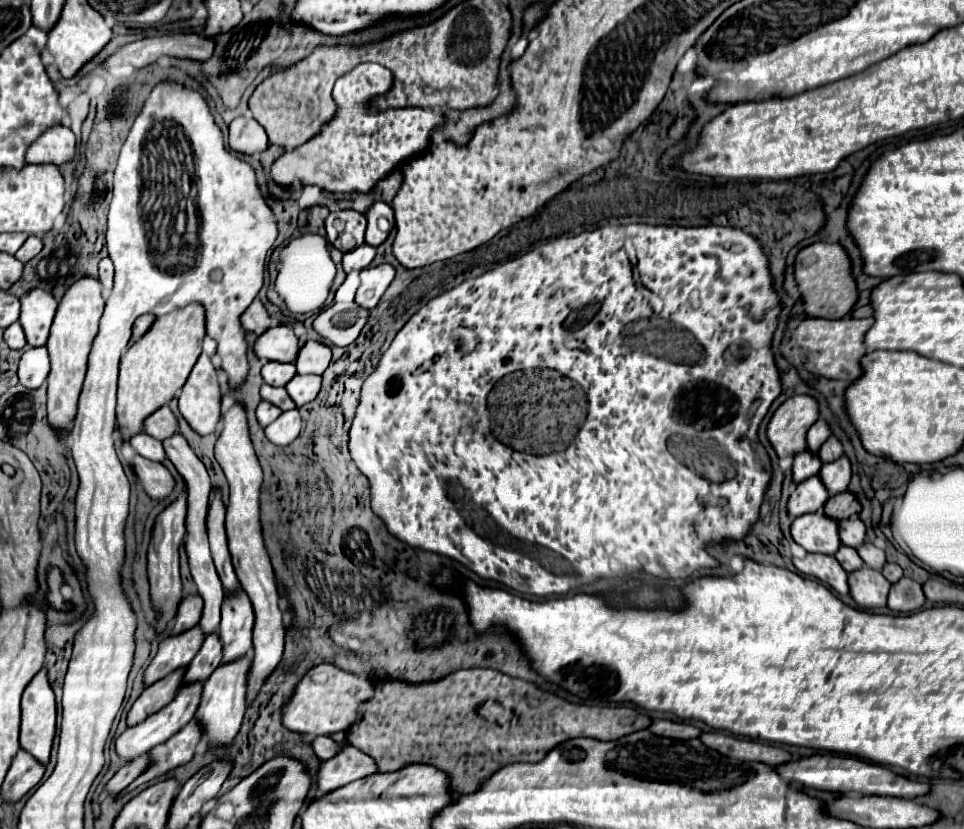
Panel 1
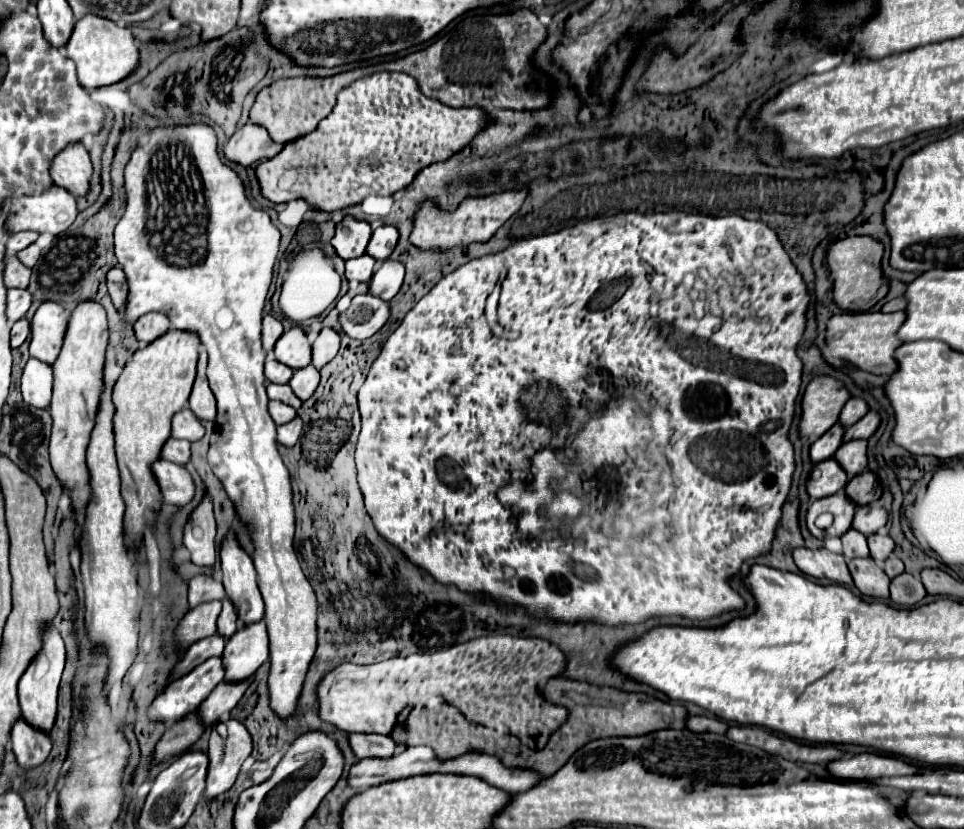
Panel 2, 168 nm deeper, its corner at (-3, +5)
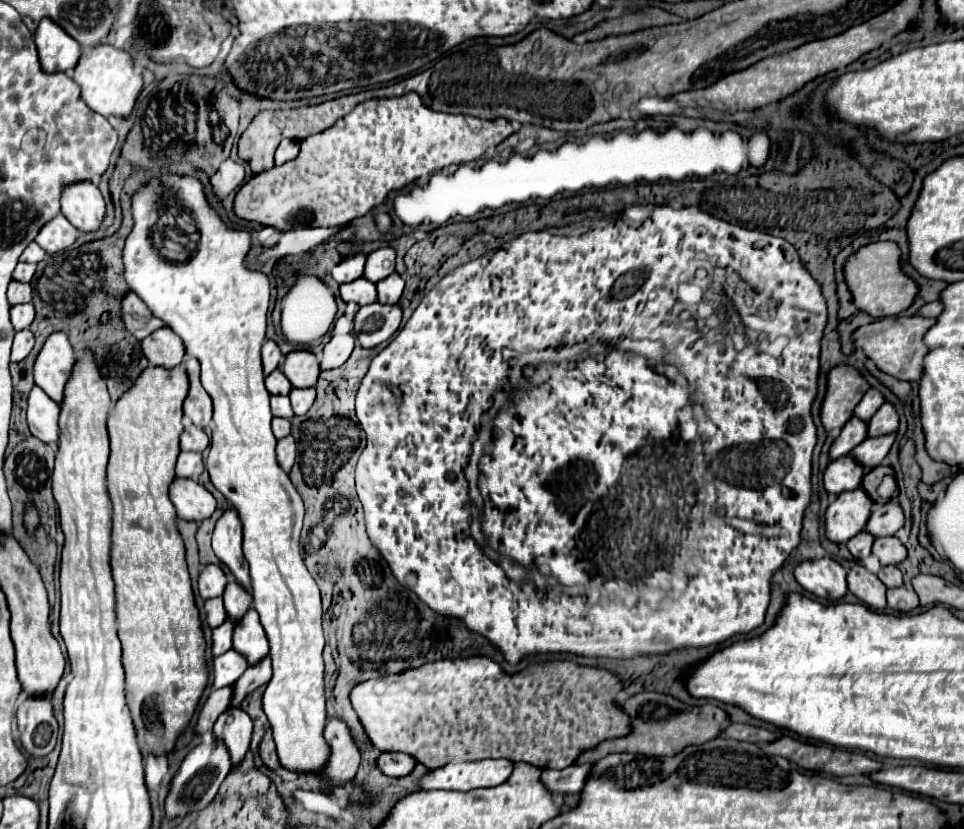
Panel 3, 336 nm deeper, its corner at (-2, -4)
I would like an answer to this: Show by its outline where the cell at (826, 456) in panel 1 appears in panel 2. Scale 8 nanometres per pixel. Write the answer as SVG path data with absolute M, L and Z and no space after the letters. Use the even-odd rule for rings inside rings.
M867 413L863 419L859 419L855 425L847 427L843 433L843 443L853 441L853 439L869 439L871 433L879 425L879 415L877 413Z

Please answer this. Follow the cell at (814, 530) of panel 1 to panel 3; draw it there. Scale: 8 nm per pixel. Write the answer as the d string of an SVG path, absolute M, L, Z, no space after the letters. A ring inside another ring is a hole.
M862 488L842 492L838 500L828 506L826 512L826 536L832 542L848 542L852 536L864 530L870 512L872 498Z

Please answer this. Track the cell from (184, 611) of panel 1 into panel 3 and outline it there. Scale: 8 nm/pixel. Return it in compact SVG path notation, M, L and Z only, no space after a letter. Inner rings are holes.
M206 564L200 580L198 580L198 590L200 596L206 598L214 598L214 596L222 596L224 594L224 586L226 586L226 574L220 566L216 564Z

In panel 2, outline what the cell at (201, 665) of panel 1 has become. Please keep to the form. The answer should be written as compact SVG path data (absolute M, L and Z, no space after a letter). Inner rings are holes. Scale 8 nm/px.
M223 601L223 611L217 619L217 635L221 635L223 639L229 639L233 633L237 631L237 615L233 613L233 605L229 605L229 601Z

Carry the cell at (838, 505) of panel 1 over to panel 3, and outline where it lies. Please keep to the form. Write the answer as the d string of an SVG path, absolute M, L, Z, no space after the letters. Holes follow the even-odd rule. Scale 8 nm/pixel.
M876 466L876 468L872 468L872 470L864 476L864 480L862 480L862 488L868 492L870 498L874 498L874 502L882 502L880 496L876 494L876 488L880 486L880 482L882 482L882 478L884 478L886 474L894 474L894 470L892 470L890 466Z

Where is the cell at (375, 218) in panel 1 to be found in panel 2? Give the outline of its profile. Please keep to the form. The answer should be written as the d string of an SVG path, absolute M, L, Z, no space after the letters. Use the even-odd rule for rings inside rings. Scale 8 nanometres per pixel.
M379 225L371 235L371 241L367 245L367 253L375 259L387 259L389 253L393 251L393 247L397 245L397 239L399 239L397 227Z

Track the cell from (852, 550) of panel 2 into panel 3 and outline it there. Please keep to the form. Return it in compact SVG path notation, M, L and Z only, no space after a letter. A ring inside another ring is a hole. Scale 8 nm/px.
M862 530L862 532L856 534L854 538L850 538L846 544L848 544L848 550L852 552L852 556L854 556L856 560L864 560L866 556L870 556L872 542L874 542L874 536L868 534L866 530Z

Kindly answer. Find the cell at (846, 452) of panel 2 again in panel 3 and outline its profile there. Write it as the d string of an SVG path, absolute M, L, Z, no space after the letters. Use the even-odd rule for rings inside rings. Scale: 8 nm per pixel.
M896 432L892 434L884 434L878 438L866 438L856 450L852 450L852 456L862 462L862 466L866 470L876 468L878 464L882 464L882 460L886 458L886 454L890 452L892 444L896 440Z

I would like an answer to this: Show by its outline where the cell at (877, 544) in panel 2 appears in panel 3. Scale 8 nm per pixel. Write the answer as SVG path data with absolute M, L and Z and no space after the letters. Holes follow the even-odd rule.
M886 536L886 538L876 538L872 552L880 558L882 566L888 564L900 564L906 558L906 546L896 538L896 536Z

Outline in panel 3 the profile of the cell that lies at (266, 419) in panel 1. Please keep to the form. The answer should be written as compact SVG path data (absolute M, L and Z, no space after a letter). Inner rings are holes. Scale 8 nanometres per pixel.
M274 418L272 420L272 432L274 432L274 436L278 440L288 436L290 434L290 420L286 420L286 418Z

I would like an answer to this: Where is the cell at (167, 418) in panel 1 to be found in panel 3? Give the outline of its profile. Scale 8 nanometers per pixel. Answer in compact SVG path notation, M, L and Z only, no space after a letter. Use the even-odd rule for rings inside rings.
M192 422L184 424L184 432L180 438L182 450L192 450L192 452L204 452L204 448L210 444L210 438L206 436L204 430L198 426L192 426Z

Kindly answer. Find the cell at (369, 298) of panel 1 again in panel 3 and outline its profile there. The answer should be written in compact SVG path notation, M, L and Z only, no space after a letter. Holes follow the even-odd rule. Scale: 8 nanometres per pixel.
M394 272L390 278L384 278L376 284L378 288L378 302L380 304L398 304L402 290L404 290L404 280Z

